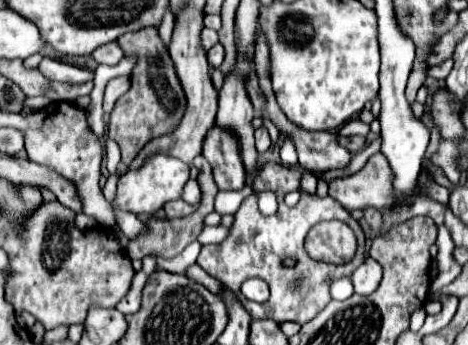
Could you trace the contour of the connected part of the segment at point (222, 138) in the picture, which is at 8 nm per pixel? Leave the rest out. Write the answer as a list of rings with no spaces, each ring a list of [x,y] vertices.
[[[214,127],[204,141],[204,157],[212,167],[220,191],[236,191],[246,185],[244,165],[238,153],[238,141],[220,127]]]

